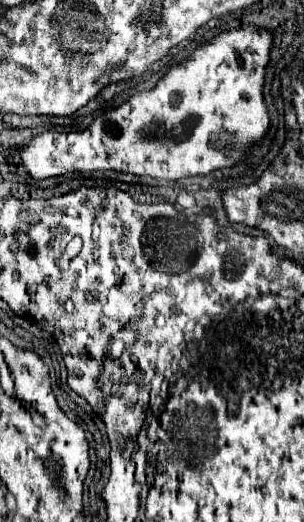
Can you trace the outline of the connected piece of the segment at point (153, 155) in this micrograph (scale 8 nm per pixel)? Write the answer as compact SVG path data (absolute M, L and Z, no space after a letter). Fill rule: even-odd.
M251 26L221 34L201 48L197 48L183 64L171 68L161 82L149 90L133 96L119 108L101 114L83 132L43 132L29 140L21 150L21 160L33 178L51 178L67 172L95 172L95 170L117 170L135 176L151 176L163 180L177 180L185 176L209 174L233 166L241 160L245 148L253 146L263 138L269 128L269 114L263 104L261 86L263 72L269 62L269 50L273 36L265 30ZM189 124L189 136L181 140L179 128Z

